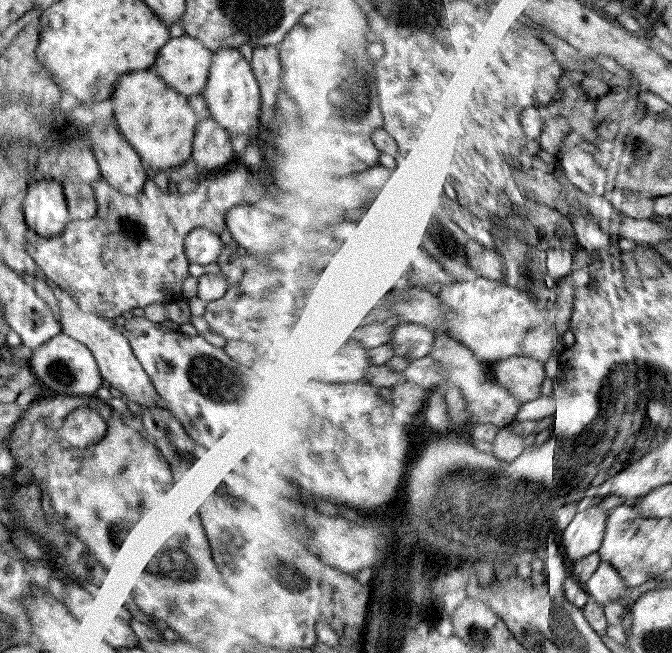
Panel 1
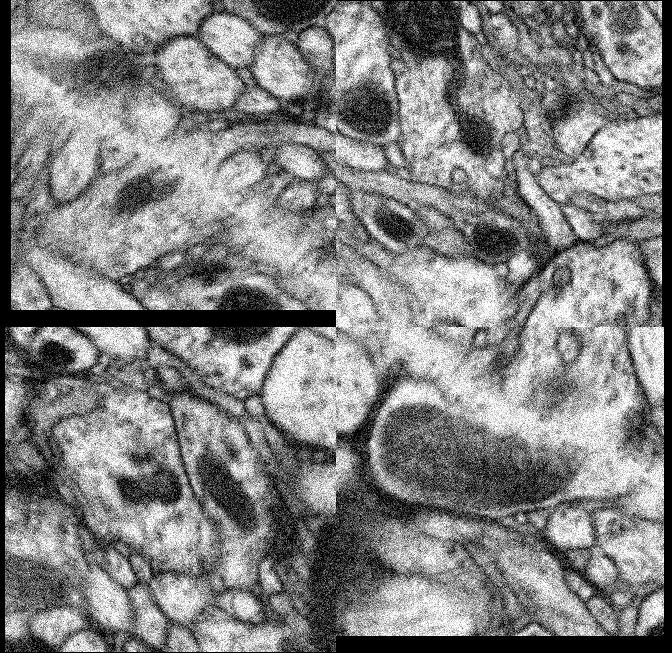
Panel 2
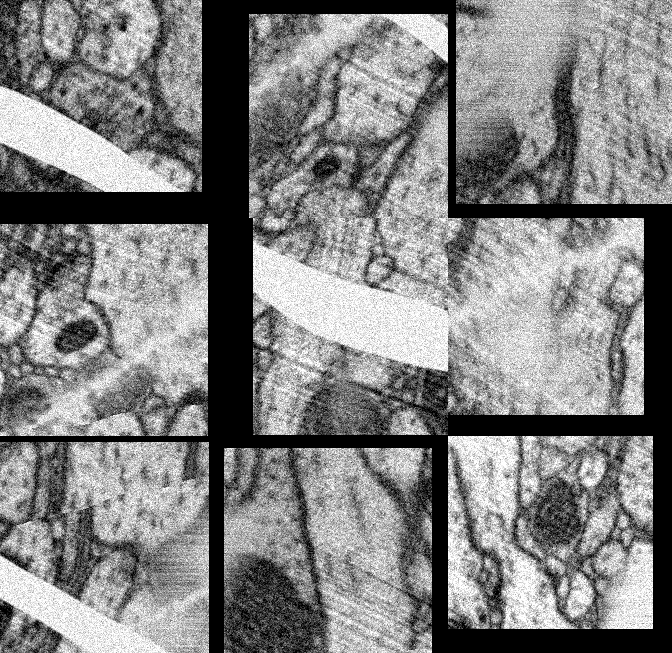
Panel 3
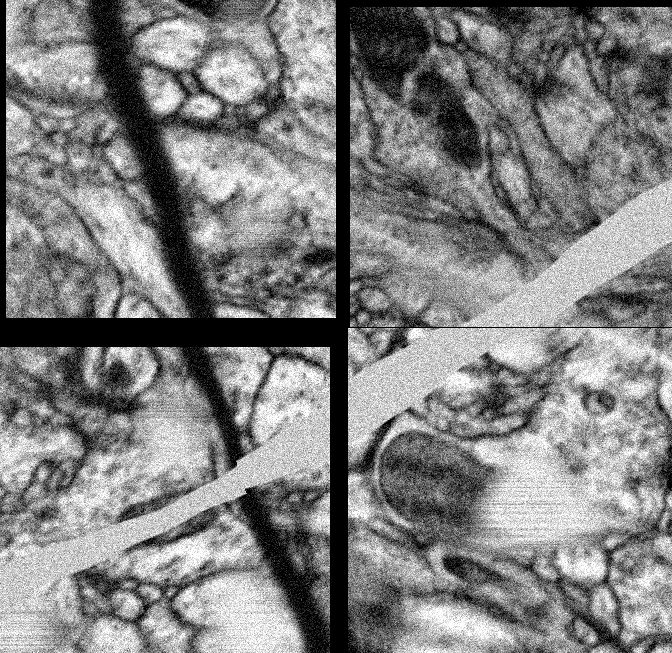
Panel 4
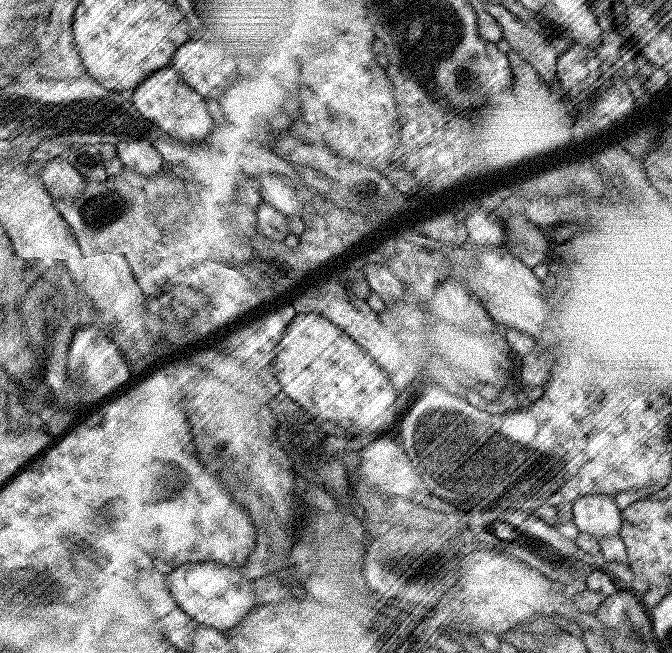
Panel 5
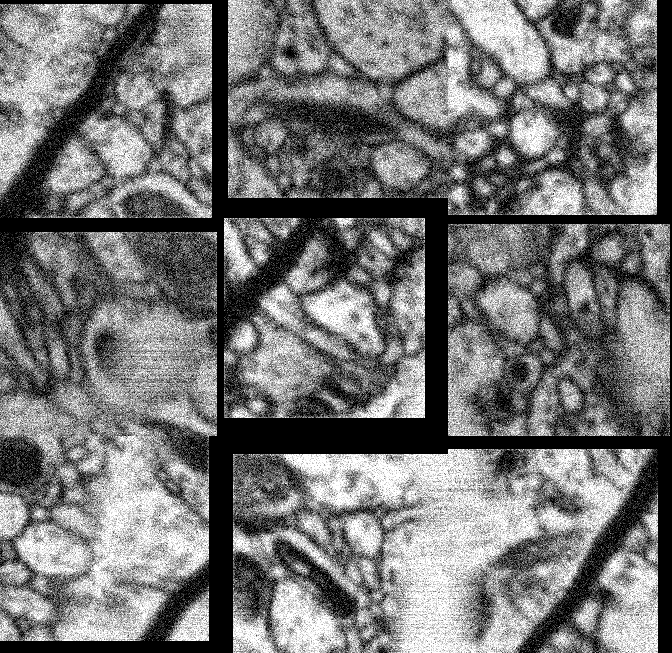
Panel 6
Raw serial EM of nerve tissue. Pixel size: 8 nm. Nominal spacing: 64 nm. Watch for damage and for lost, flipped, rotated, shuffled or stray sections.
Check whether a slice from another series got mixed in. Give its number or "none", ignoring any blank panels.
3

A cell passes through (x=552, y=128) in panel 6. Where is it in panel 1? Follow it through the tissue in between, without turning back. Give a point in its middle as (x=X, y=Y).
(x=66, y=366)

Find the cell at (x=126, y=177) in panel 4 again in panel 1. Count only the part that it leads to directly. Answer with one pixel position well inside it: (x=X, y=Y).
(x=45, y=210)

